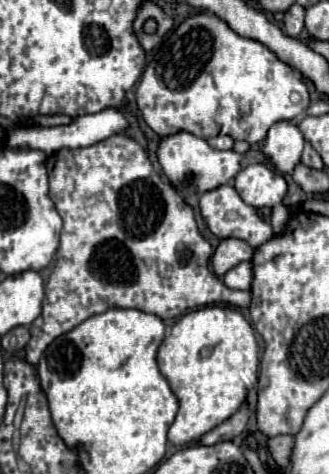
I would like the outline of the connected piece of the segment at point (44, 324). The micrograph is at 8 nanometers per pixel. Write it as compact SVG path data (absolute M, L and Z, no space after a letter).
M112 135L90 147L56 151L50 169L50 199L64 219L64 227L60 233L56 267L46 283L42 313L28 327L30 341L26 345L26 359L32 365L38 365L40 355L56 337L74 329L94 313L112 307L140 309L160 319L174 319L202 305L225 303L243 309L251 304L250 291L232 290L210 273L208 261L212 257L212 247L200 235L192 207L154 171L146 151L132 137Z

